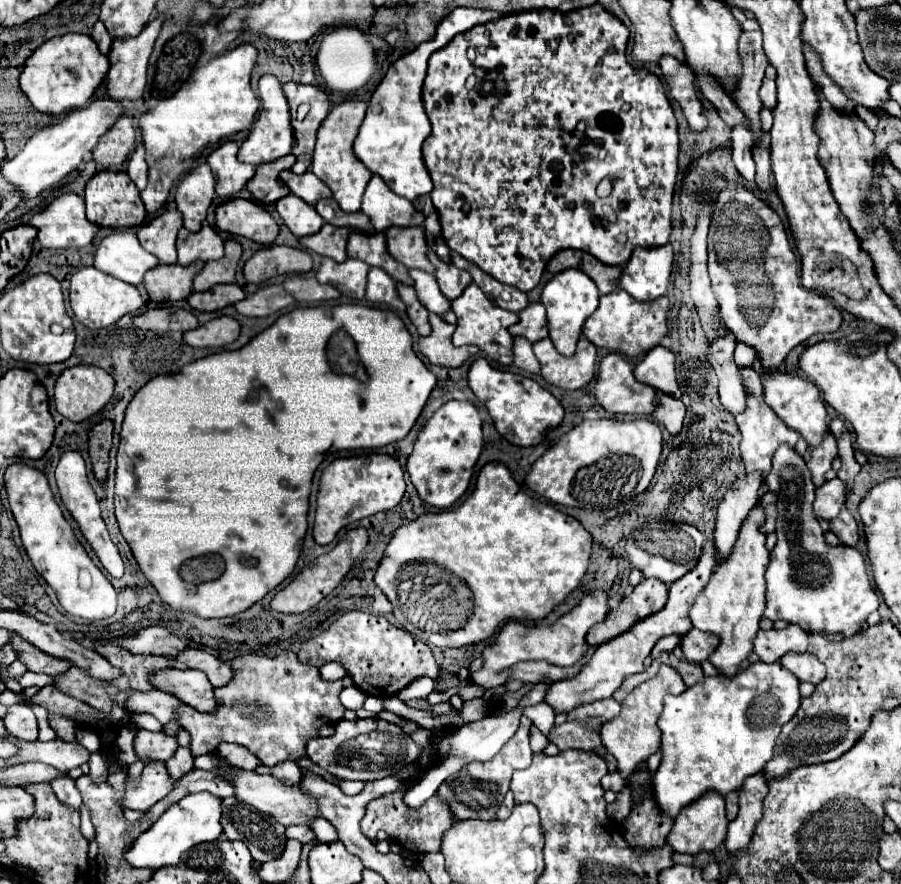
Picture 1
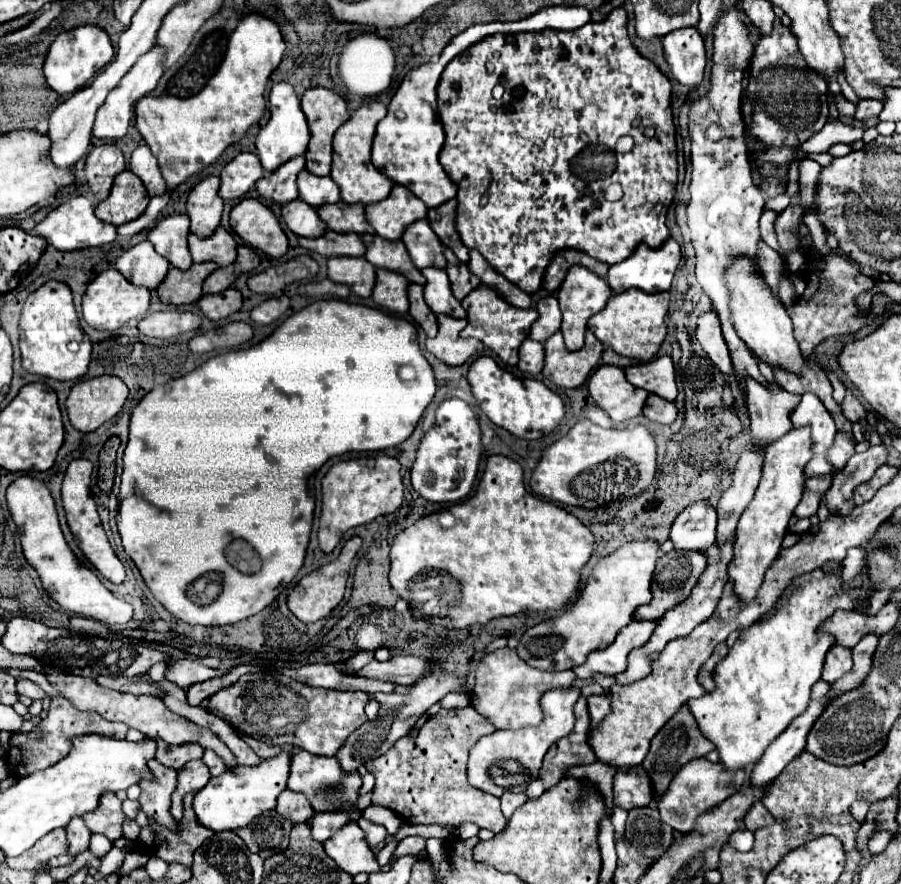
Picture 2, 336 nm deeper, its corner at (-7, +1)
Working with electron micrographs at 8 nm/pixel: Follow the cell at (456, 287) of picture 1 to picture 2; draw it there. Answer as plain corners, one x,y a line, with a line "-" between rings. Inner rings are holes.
445,248
445,258
447,258
447,274
449,274
449,280
451,280
451,288
453,288
453,294
457,300
463,300
471,290
475,290
481,280
469,272
467,264
459,262
459,258
449,250

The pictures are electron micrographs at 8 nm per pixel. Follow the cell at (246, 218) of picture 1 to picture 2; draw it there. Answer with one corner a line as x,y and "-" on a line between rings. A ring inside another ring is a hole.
241,200
231,210
231,228
247,244
263,250
271,258
281,258
287,252
289,244
279,220
259,200

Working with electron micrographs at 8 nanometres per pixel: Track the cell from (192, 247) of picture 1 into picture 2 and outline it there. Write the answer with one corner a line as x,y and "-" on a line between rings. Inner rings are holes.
219,226
209,238
197,238
189,234
189,250
193,262
217,262
217,266
229,266
235,262
237,256
237,242
235,238

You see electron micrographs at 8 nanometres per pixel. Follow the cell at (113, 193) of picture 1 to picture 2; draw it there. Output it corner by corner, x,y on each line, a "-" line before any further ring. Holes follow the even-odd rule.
131,170
117,174
111,194
95,208
95,216
107,224
119,226
131,222
143,214
149,204
149,194

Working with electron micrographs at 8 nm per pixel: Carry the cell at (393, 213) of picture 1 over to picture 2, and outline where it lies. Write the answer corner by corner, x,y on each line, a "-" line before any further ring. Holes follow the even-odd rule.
399,184
393,186
391,194
385,200
367,204
365,210
365,218
369,218
373,230
381,238
389,240
399,240
411,222
427,216
427,206

